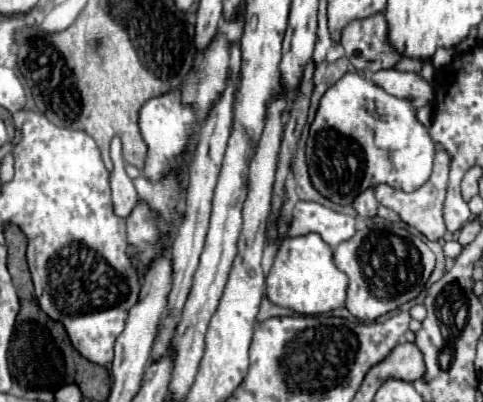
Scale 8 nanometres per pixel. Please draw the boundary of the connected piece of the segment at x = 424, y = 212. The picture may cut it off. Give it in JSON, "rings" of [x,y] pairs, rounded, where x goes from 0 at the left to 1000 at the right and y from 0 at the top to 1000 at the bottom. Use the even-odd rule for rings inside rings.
{"rings":[[[909,363],[905,368],[905,383],[901,383],[901,413],[896,413],[896,428],[892,428],[892,443],[872,463],[863,468],[859,478],[834,478],[834,473],[818,473],[801,458],[785,458],[776,468],[776,488],[785,498],[785,507],[818,522],[830,547],[855,567],[863,567],[876,587],[884,587],[888,597],[913,597],[917,582],[925,577],[921,567],[921,547],[917,547],[917,502],[921,502],[921,478],[925,478],[925,433],[930,433],[930,388],[925,378]]]}

